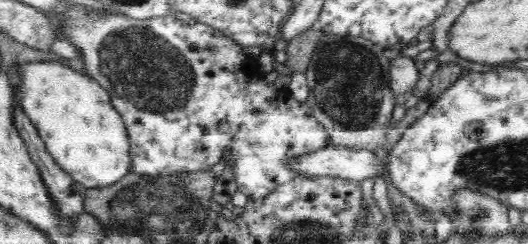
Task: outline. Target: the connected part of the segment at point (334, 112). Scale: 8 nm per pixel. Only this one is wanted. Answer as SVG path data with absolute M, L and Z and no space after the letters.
M322 31L305 72L310 90L306 103L312 108L314 118L324 126L332 145L371 151L384 145L395 107L390 63L384 51L372 41Z

